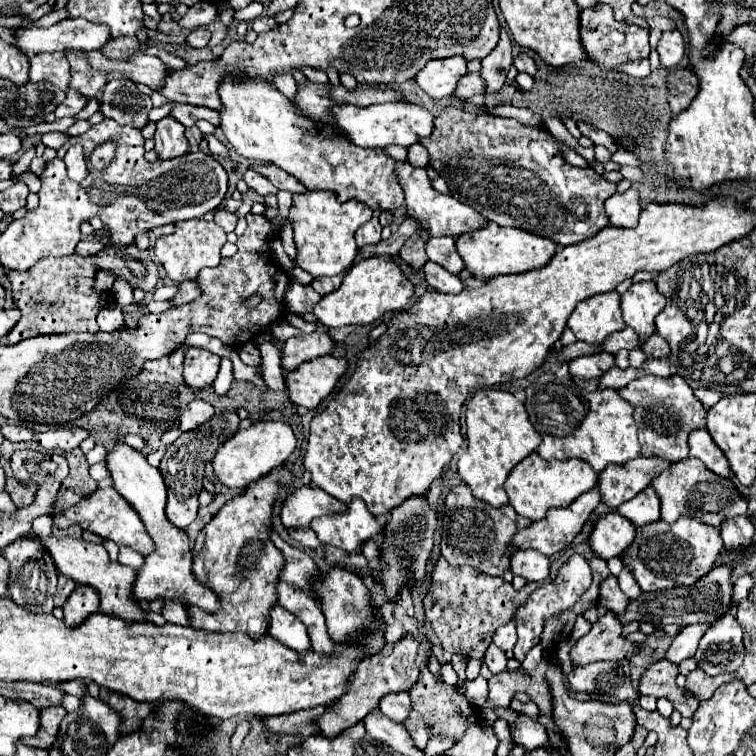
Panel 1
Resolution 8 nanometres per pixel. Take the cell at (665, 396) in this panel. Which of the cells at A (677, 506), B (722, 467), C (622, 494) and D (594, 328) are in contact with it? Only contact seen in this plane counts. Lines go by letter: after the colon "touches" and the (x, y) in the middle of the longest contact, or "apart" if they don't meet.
A: touches (680, 460)
B: touches (688, 438)
C: touches (656, 456)
D: apart

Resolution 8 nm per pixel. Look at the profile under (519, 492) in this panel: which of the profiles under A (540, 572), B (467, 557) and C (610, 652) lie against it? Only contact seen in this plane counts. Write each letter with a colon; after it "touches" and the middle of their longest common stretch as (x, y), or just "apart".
A: apart
B: touches (520, 514)
C: apart

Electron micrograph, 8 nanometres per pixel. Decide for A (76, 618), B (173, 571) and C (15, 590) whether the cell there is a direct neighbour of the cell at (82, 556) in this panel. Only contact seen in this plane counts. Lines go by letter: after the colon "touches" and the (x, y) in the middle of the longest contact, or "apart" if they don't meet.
A: touches (96, 593)
B: touches (132, 590)
C: touches (45, 550)

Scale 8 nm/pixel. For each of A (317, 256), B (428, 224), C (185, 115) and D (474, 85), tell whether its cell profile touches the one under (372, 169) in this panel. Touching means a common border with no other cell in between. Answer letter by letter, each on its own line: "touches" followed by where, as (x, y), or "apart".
A: touches (340, 200)
B: touches (401, 188)
C: touches (219, 118)
D: apart

